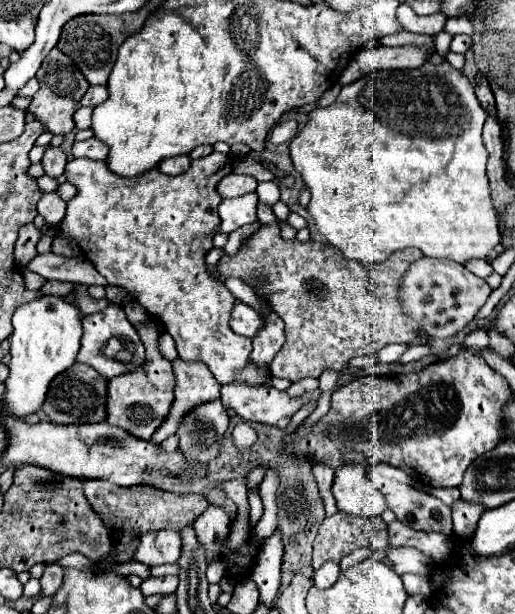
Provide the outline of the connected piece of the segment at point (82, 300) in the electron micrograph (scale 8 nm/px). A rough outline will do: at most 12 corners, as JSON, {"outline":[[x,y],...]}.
{"outline":[[75,286],[75,304],[83,314],[99,312],[107,298],[93,300],[85,286]]}

